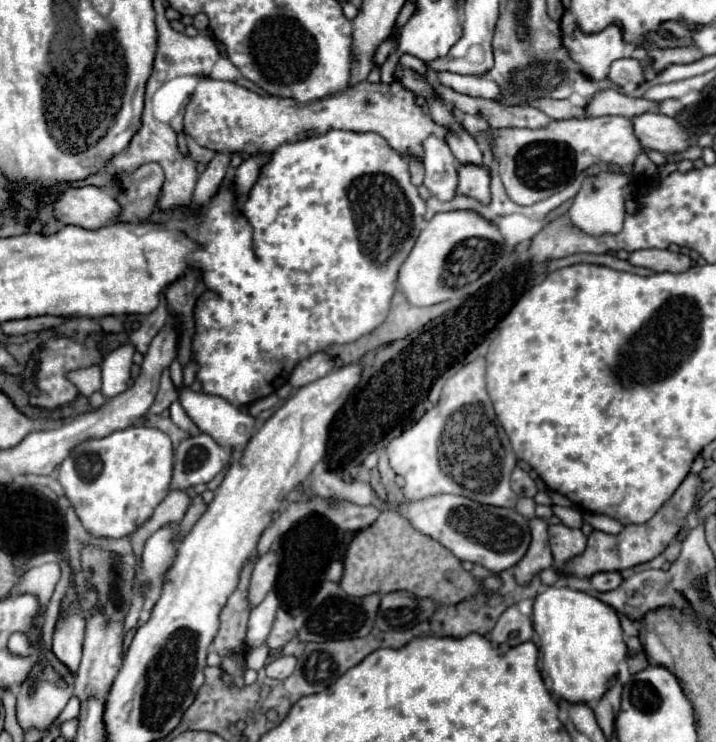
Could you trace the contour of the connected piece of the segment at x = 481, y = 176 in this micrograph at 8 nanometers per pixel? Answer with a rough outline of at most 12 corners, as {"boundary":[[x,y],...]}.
{"boundary":[[477,165],[459,167],[457,193],[487,205],[489,173]]}

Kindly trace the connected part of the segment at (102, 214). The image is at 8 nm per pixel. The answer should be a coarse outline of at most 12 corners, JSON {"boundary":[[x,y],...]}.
{"boundary":[[69,187],[53,213],[63,225],[99,229],[119,203],[99,187]]}

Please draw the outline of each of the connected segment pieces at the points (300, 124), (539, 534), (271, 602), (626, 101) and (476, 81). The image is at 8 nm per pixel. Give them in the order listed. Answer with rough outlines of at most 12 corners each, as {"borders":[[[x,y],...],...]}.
{"borders":[[[201,77],[183,129],[211,151],[271,153],[331,129],[421,161],[447,139],[401,81],[313,103]],[[529,521],[529,553],[513,567],[519,585],[553,565],[547,523]],[[269,593],[249,615],[245,647],[263,645],[279,601]],[[615,89],[597,91],[587,117],[635,117],[655,109],[653,101]],[[437,73],[439,83],[483,99],[501,99],[487,77]]]}

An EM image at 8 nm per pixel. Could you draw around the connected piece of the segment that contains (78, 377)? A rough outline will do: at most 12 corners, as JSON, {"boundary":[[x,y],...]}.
{"boundary":[[91,365],[65,375],[81,395],[101,389],[101,367]]}

